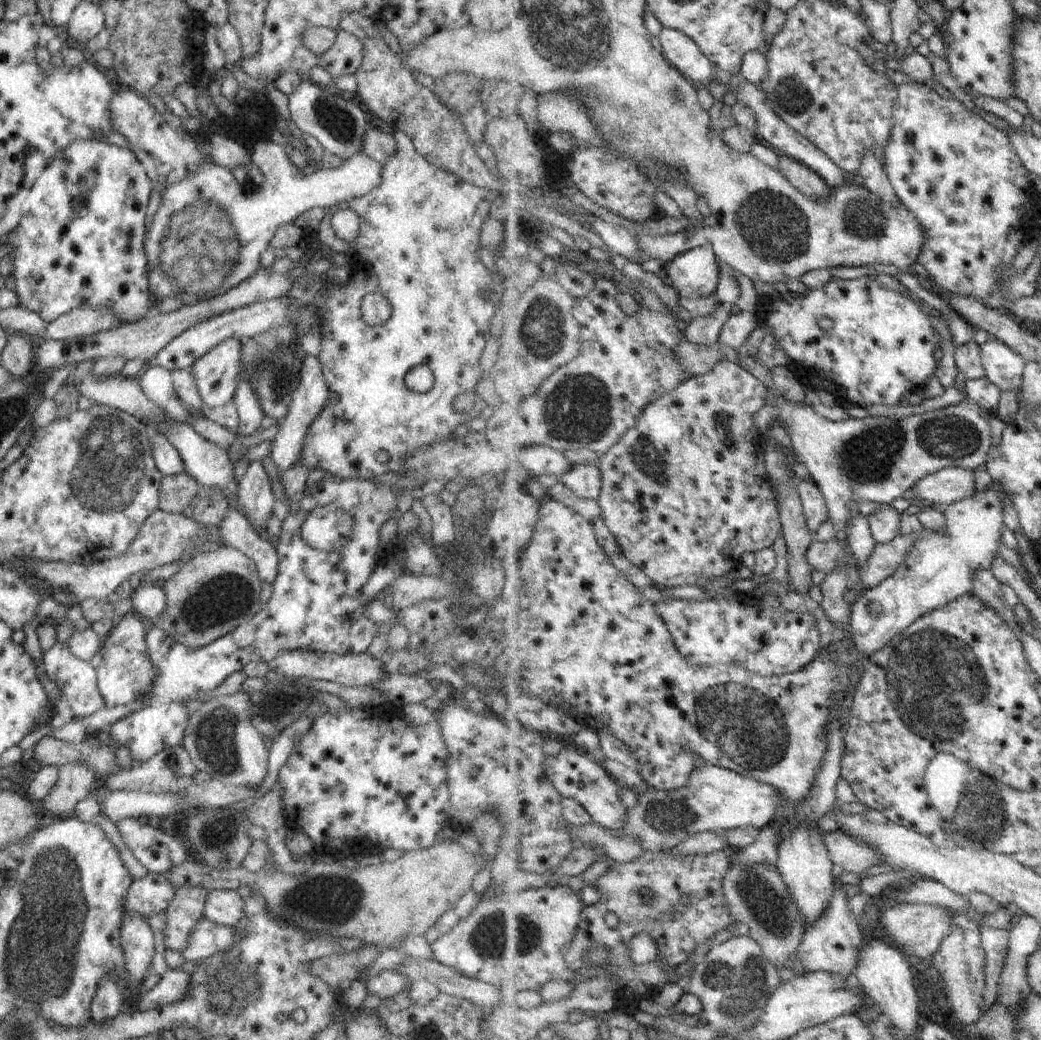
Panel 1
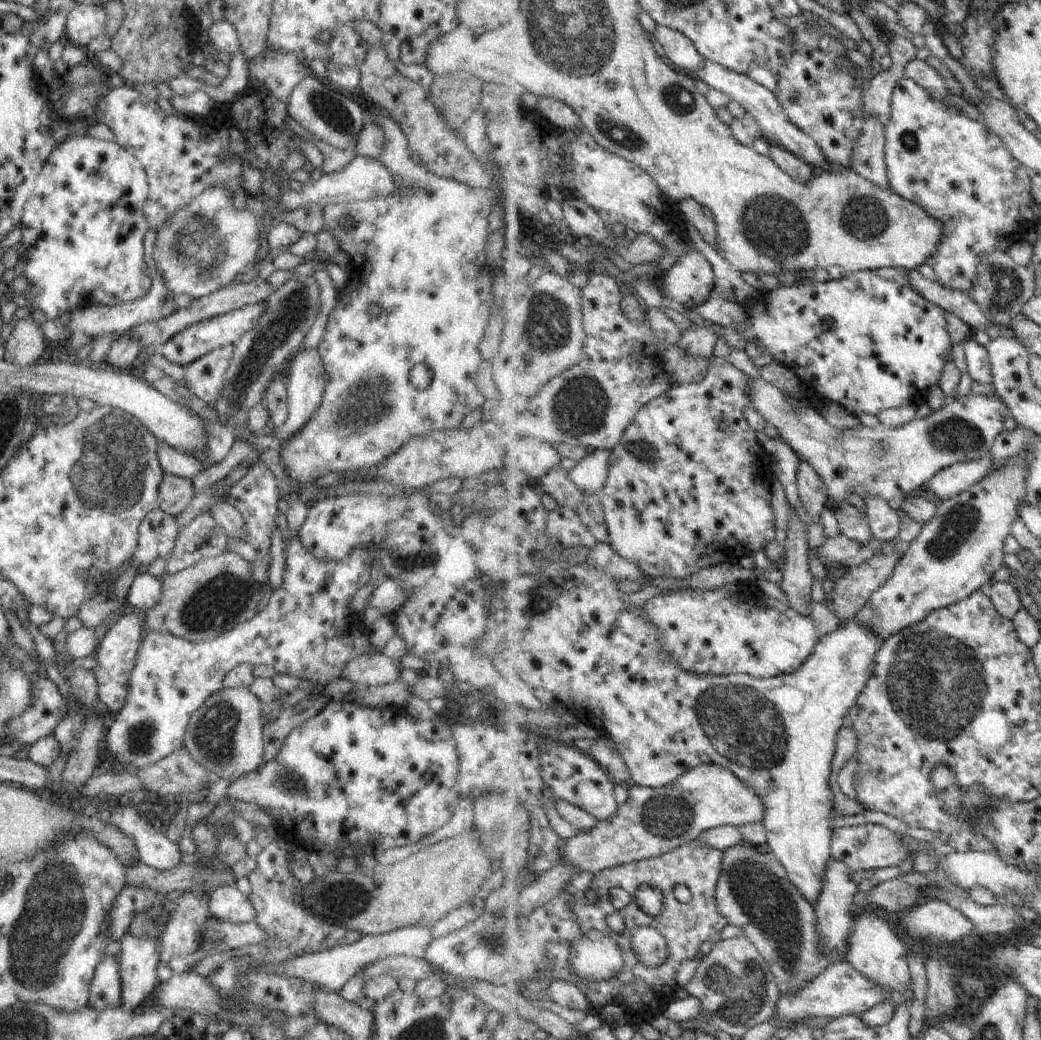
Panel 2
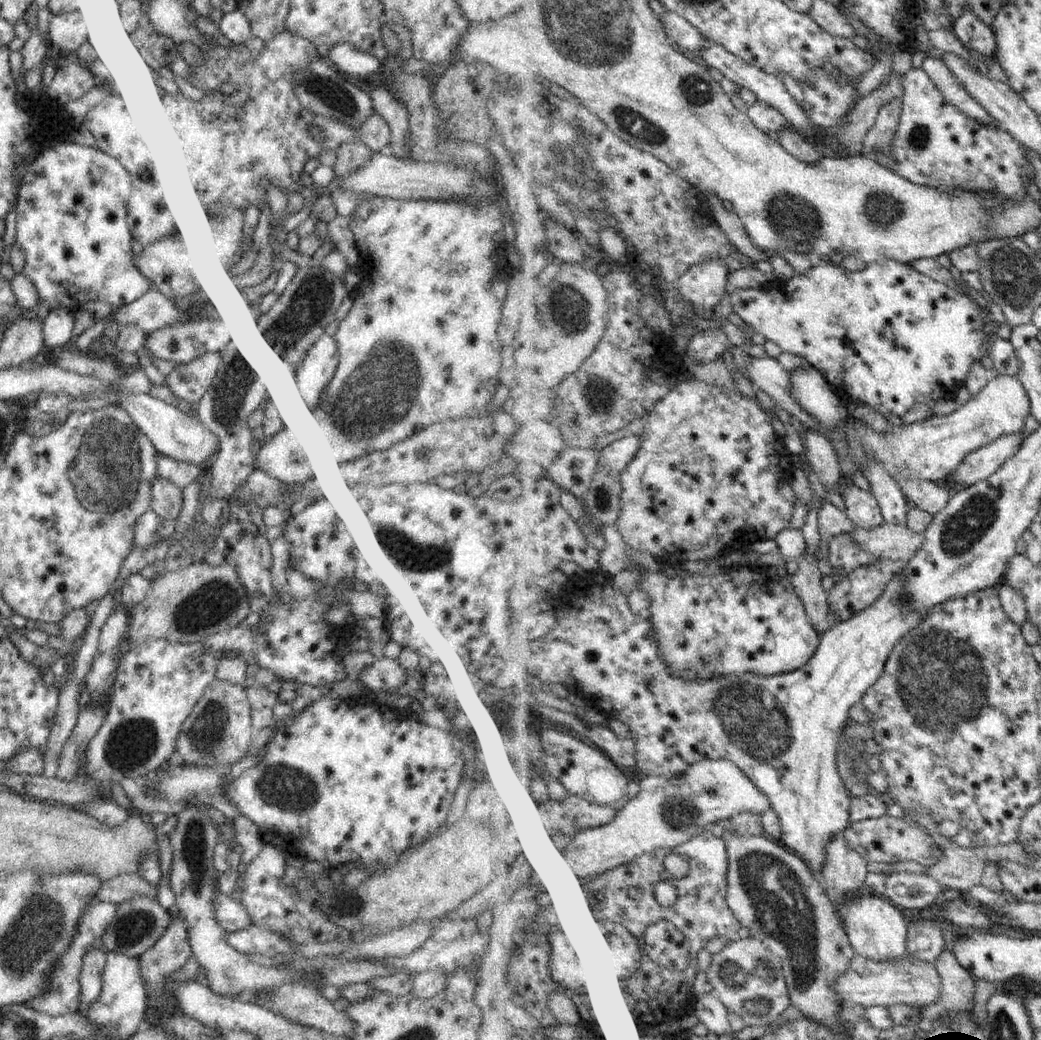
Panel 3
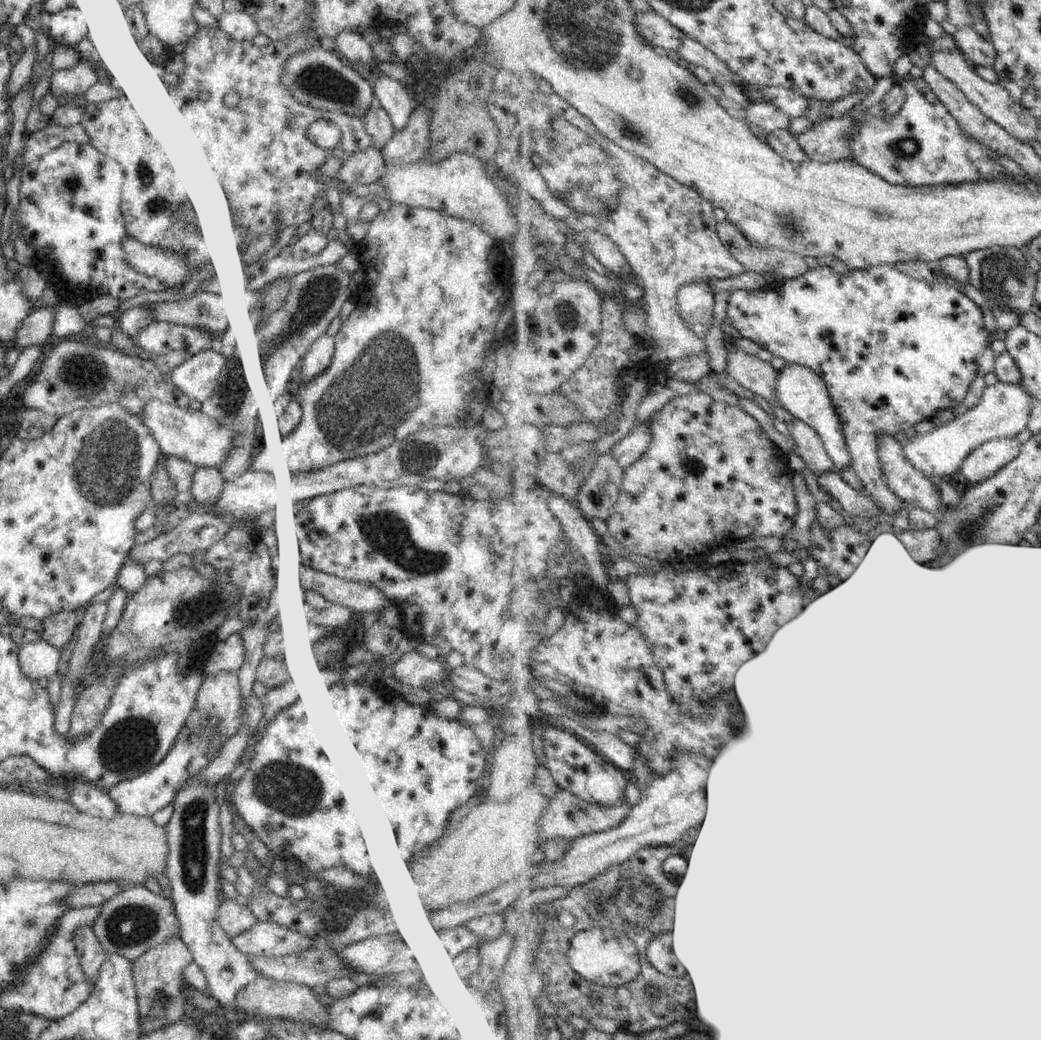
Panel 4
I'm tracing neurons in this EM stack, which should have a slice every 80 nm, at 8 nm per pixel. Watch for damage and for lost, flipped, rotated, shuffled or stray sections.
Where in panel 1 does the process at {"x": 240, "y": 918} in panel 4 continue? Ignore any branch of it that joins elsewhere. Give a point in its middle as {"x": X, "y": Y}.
{"x": 226, "y": 907}

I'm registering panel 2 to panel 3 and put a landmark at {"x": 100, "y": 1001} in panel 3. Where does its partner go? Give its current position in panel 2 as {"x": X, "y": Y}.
{"x": 116, "y": 993}

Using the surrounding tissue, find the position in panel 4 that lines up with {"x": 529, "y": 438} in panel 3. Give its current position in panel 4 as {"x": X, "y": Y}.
{"x": 521, "y": 443}

